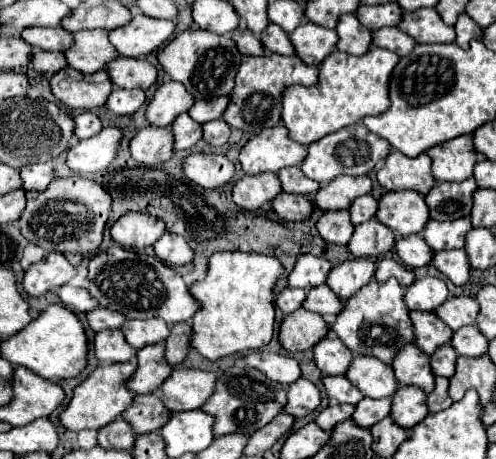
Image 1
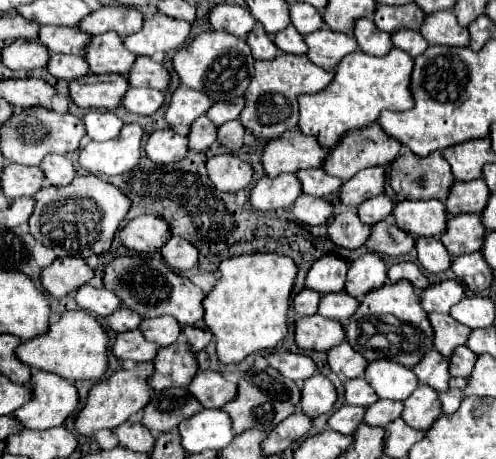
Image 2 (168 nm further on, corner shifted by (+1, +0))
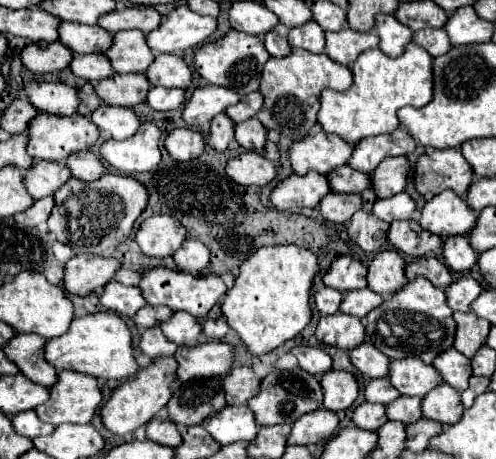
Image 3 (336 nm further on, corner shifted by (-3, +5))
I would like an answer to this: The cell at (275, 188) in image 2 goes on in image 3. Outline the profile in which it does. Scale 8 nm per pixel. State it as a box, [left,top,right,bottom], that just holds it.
[270,172,330,210]

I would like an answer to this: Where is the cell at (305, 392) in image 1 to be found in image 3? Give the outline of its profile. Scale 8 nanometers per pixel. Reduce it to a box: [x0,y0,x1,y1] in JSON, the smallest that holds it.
[320,370,358,412]

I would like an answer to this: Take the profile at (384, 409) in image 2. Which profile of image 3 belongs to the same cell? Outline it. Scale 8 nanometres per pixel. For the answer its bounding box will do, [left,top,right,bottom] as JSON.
[386,396,422,422]

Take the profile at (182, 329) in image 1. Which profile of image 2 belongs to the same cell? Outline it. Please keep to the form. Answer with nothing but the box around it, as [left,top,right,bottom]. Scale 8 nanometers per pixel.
[182,327,212,353]

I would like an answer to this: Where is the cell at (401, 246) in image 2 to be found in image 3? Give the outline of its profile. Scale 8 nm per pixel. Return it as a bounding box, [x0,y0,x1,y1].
[388,220,442,258]

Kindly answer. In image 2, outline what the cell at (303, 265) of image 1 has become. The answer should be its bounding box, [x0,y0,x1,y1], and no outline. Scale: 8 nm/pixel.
[306,255,348,295]

